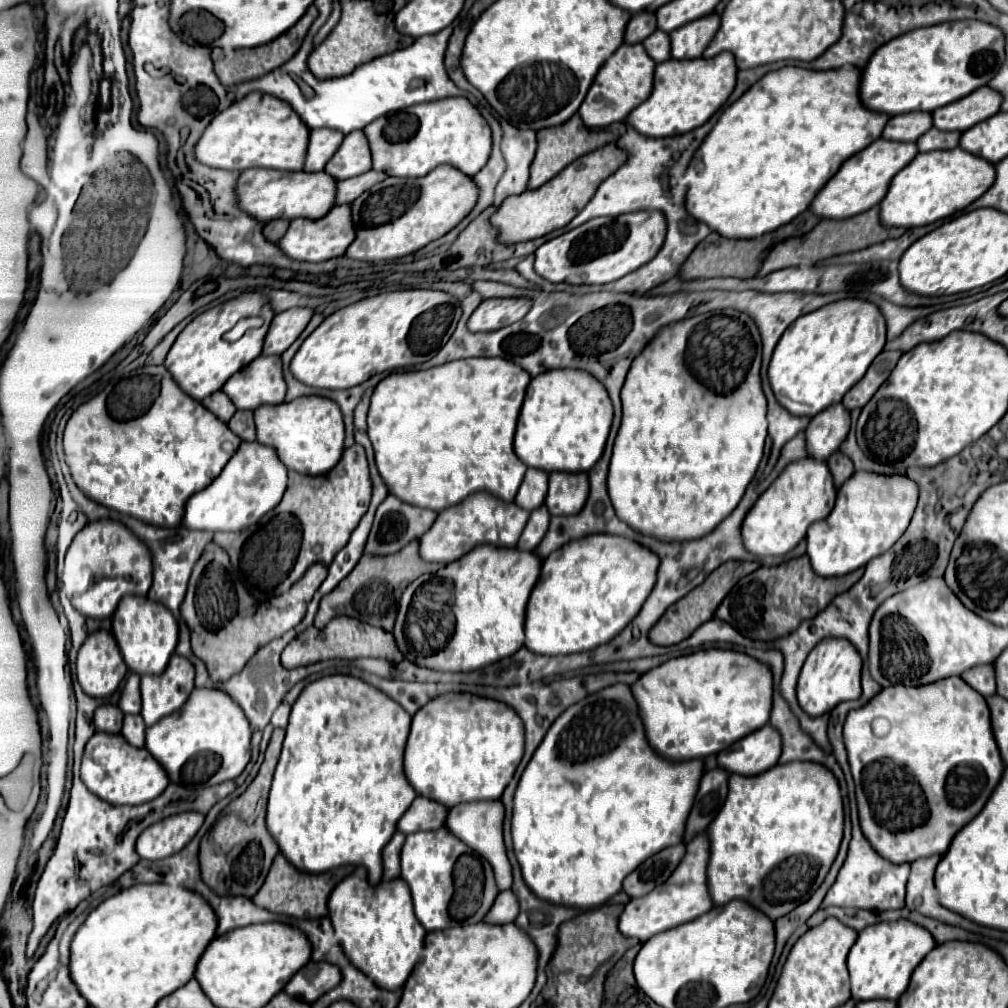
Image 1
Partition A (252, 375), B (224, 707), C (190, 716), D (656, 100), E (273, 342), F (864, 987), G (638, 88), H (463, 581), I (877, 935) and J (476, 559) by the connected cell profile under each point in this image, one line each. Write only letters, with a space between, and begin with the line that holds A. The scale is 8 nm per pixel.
A
B C
D
E
F I
G
H J

